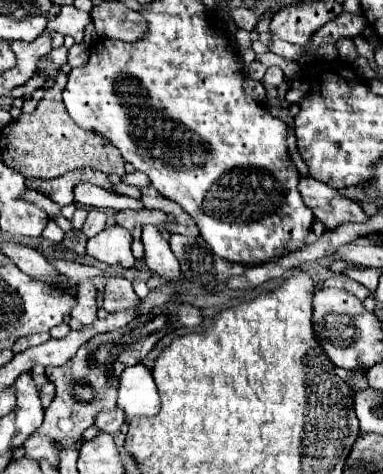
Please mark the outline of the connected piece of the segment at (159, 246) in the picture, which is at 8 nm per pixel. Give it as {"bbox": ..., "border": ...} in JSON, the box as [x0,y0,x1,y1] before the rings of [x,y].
{"bbox":[143,225,179,281],"border":[[[153,225],[143,227],[143,245],[147,267],[163,281],[175,281],[179,277],[179,261],[173,255],[169,243],[161,239],[161,233]]]}

